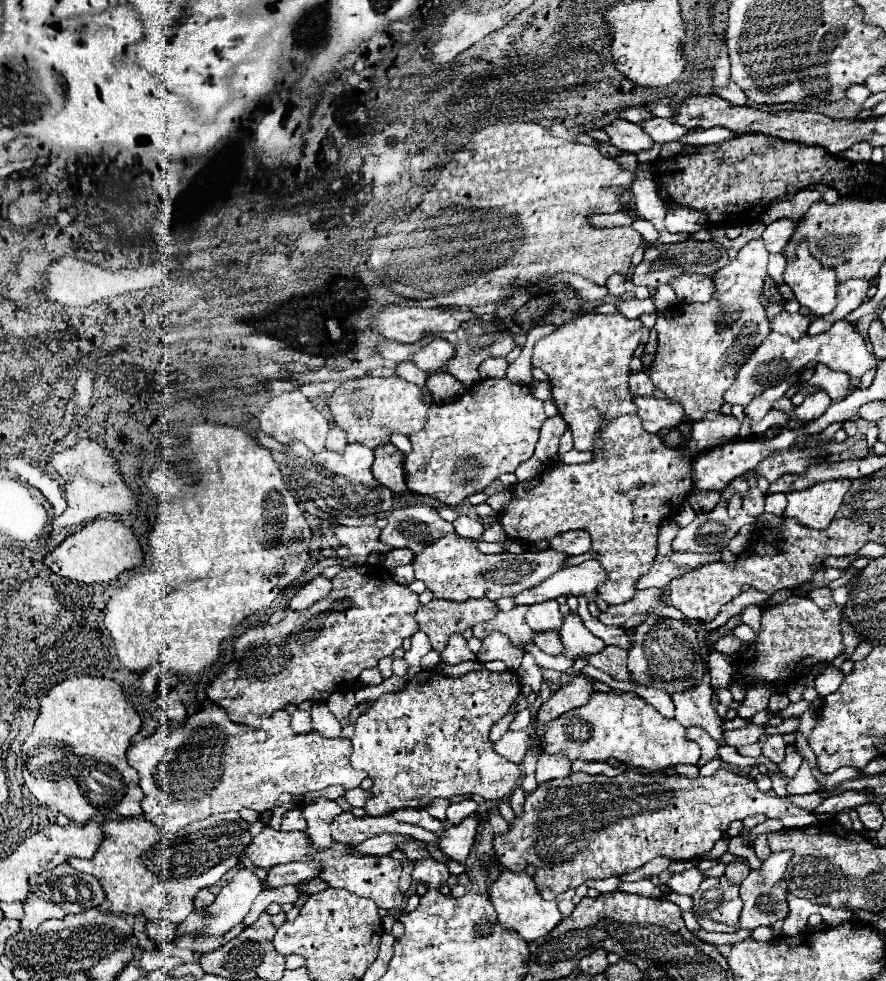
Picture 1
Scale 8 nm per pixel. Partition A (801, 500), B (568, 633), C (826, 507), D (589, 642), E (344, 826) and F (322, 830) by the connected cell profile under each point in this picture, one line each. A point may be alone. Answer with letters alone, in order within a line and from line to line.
A C
B D
E
F

